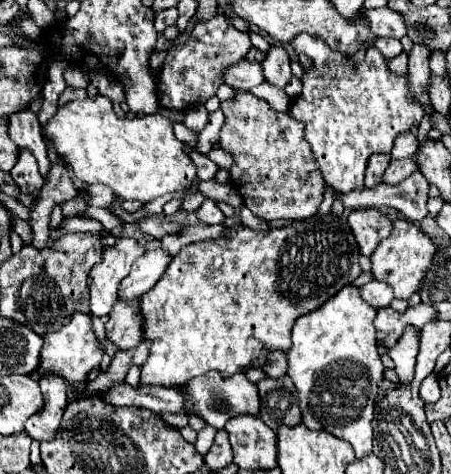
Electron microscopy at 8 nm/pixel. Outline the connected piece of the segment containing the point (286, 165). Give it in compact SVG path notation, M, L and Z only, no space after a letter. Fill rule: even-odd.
M236 90L220 108L226 116L220 130L220 146L234 156L230 176L244 198L244 206L264 222L314 216L324 198L326 184L312 160L310 144L304 138L304 124L284 112L272 110L266 100L246 90Z

